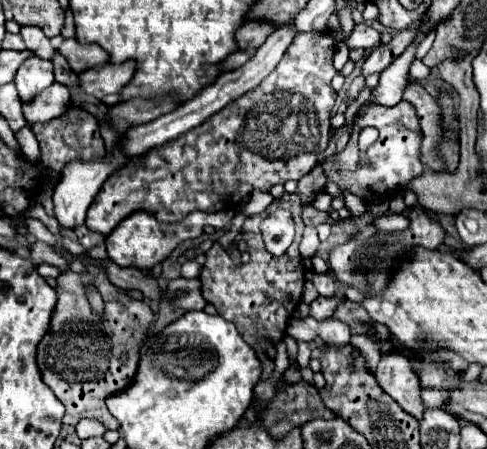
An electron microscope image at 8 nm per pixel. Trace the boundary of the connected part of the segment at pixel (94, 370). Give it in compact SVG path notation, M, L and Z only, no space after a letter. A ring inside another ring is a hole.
M88 260L84 262L84 268L86 274L68 270L58 276L58 306L52 316L50 332L38 344L36 360L44 382L66 408L62 418L64 424L76 426L82 418L94 418L102 422L106 430L118 430L118 420L106 408L106 396L118 394L132 384L138 370L140 348L148 338L150 324L154 322L154 312L144 300L134 300L126 290L116 288L102 268ZM88 284L94 284L104 298L106 310L102 320L90 312L86 300Z

